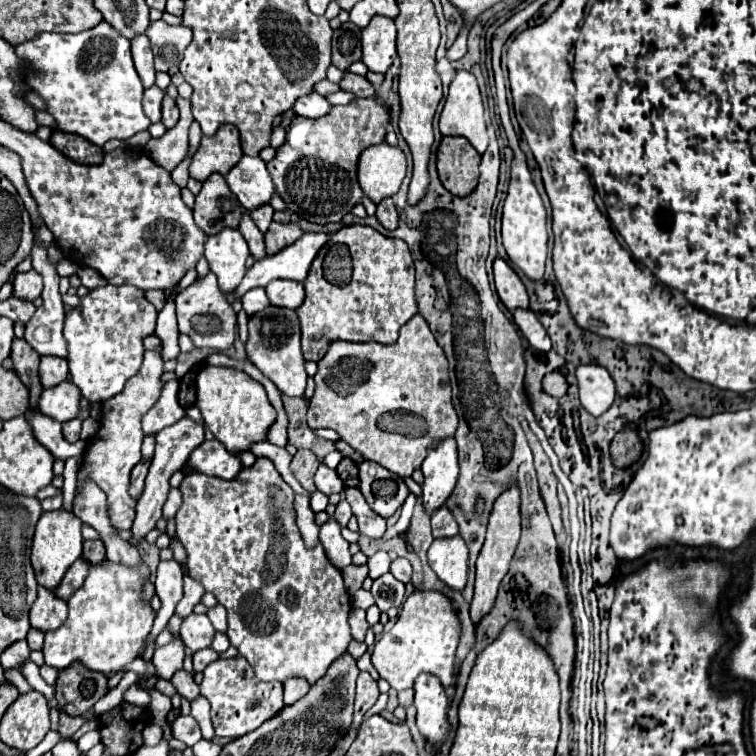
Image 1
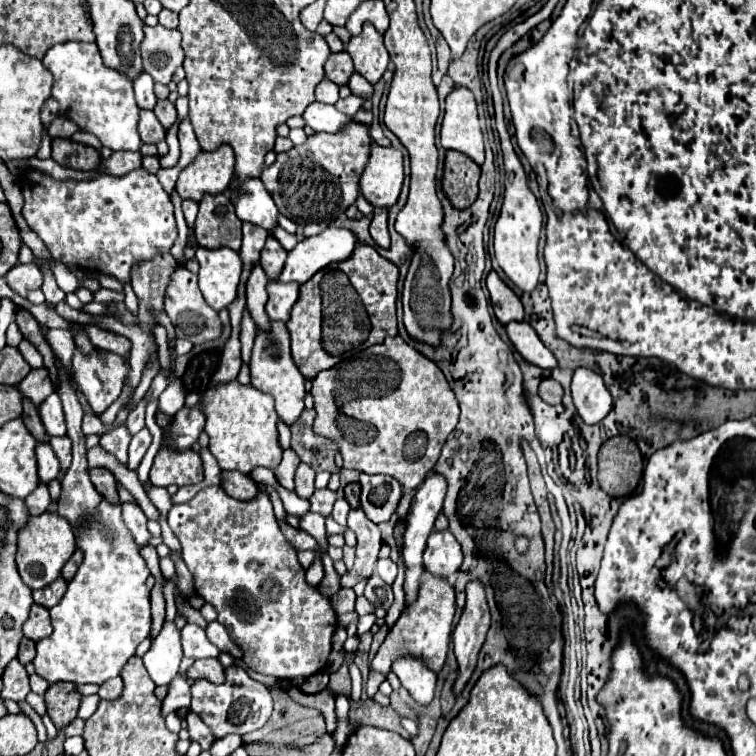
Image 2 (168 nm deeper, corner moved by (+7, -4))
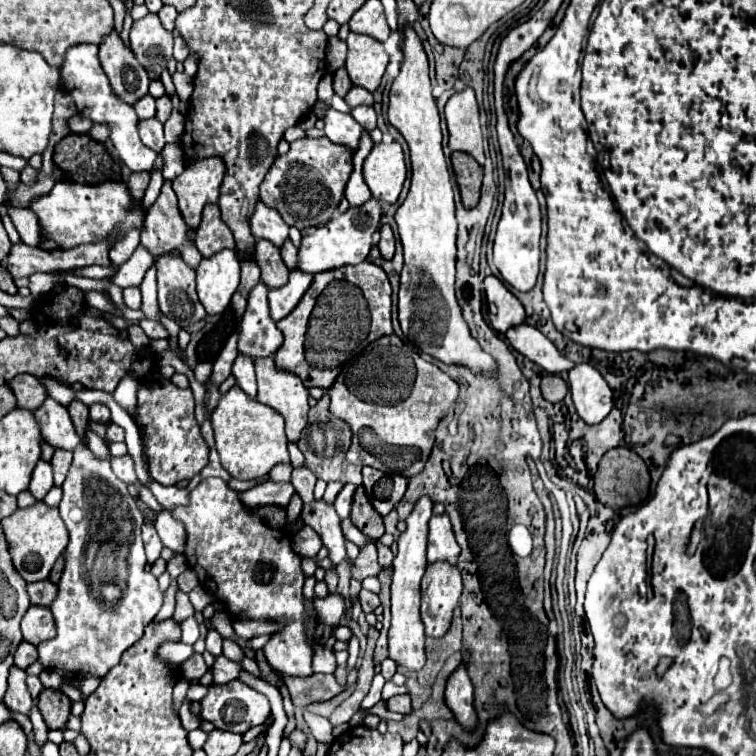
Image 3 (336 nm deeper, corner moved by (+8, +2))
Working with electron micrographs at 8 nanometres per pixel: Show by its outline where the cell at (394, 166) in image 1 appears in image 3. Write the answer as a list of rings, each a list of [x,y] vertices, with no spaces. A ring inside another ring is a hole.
[[[376,143],[364,161],[364,181],[372,195],[382,203],[396,203],[406,179],[402,147],[394,143]]]

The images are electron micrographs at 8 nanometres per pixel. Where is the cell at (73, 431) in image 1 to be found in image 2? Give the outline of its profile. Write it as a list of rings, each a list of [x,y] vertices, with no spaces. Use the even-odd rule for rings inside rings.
[[[67,435],[63,437],[51,437],[51,447],[55,451],[55,455],[61,461],[61,469],[67,471],[71,465],[71,439]]]

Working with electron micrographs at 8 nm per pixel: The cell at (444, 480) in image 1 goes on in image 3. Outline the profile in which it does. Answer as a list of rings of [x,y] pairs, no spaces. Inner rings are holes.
[[[422,497],[410,517],[406,519],[406,531],[398,537],[398,555],[394,557],[394,577],[392,577],[392,625],[388,633],[390,659],[418,671],[424,667],[424,625],[420,619],[420,579],[426,571],[426,537],[428,537],[428,519],[432,517],[432,501]]]

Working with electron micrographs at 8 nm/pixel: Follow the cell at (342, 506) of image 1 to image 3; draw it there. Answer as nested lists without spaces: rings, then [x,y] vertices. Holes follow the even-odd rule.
[[[346,483],[346,485],[342,487],[342,491],[338,493],[338,497],[336,497],[334,509],[336,509],[336,513],[340,515],[340,519],[350,517],[350,507],[352,507],[352,495],[354,495],[354,489],[356,489],[356,485]]]

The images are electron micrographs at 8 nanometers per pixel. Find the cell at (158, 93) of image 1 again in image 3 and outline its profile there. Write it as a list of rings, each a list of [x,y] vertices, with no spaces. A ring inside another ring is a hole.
[[[148,119],[148,121],[140,121],[138,123],[138,133],[140,133],[140,139],[146,147],[150,147],[152,151],[160,153],[166,145],[164,141],[164,127],[158,119]]]

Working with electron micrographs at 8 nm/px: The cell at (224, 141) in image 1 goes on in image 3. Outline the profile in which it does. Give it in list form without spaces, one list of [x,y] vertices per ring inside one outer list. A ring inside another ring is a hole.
[[[210,157],[210,159],[202,159],[196,161],[192,165],[188,165],[174,181],[172,181],[172,189],[178,197],[178,209],[182,219],[186,221],[186,225],[190,229],[198,229],[200,219],[202,219],[202,209],[208,203],[216,203],[218,195],[220,195],[220,185],[222,185],[222,177],[224,177],[224,163],[218,157]]]

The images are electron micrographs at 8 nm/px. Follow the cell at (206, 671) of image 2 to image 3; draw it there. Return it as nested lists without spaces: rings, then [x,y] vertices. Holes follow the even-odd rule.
[[[224,655],[216,657],[216,663],[214,663],[214,667],[212,667],[212,671],[214,671],[214,683],[224,685],[224,683],[230,683],[230,681],[238,679],[238,677],[240,677],[240,669],[242,669],[240,663],[230,661],[230,659],[226,659]]]

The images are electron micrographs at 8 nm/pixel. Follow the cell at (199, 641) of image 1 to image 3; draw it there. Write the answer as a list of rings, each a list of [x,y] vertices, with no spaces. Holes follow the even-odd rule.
[[[188,617],[186,621],[182,621],[182,643],[194,645],[196,639],[200,637],[200,629],[198,629],[198,621],[194,617]]]

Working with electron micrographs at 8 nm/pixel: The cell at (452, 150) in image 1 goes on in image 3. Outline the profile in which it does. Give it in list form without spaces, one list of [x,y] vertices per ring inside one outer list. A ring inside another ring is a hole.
[[[452,153],[452,167],[460,187],[460,197],[466,209],[478,205],[482,187],[482,167],[466,153]]]

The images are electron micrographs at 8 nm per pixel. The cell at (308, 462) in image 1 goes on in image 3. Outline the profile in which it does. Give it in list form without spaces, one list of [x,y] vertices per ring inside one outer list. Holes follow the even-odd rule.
[[[298,467],[298,469],[294,469],[290,483],[294,485],[298,497],[300,497],[304,503],[312,503],[312,501],[314,501],[312,491],[314,491],[316,479],[314,479],[314,475],[312,475],[312,471],[310,471],[308,467]]]

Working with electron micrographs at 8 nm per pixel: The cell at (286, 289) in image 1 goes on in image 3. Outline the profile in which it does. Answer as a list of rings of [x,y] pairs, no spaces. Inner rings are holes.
[[[292,271],[290,273],[290,281],[284,287],[272,289],[268,293],[268,301],[270,301],[270,317],[274,321],[284,319],[288,313],[292,313],[292,309],[300,303],[302,295],[308,291],[310,283],[312,283],[312,275],[306,275],[302,271]]]

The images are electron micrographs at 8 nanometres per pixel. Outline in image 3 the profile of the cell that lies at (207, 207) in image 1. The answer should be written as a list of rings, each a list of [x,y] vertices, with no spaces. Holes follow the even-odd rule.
[[[208,205],[202,215],[202,223],[196,231],[196,247],[202,257],[210,257],[222,249],[234,249],[232,231],[220,219],[218,205]]]

